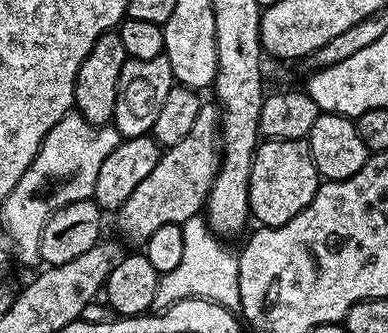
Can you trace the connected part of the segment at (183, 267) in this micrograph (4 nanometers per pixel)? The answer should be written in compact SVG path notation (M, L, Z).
M200 214L193 215L185 223L183 229L183 257L179 265L168 273L160 276L157 281L156 302L161 305L180 303L183 299L216 300L220 291L236 292L239 269L237 255L228 247L228 242L222 241L213 234L212 229Z

